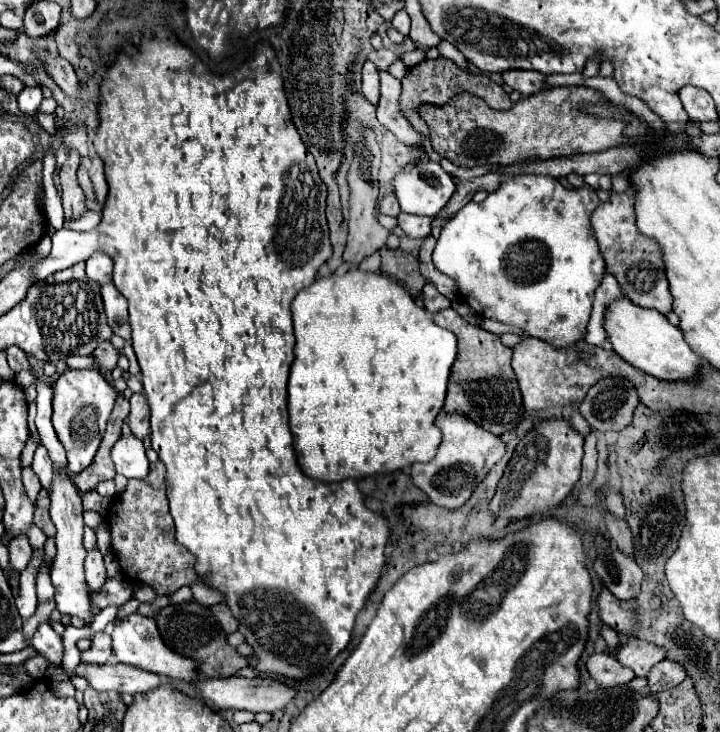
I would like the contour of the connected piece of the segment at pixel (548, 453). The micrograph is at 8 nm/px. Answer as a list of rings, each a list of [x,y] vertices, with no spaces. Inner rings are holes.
[[[548,418],[536,422],[534,428],[516,446],[504,476],[498,482],[496,496],[490,502],[492,514],[516,520],[532,514],[546,514],[550,508],[558,506],[580,478],[580,460],[584,454],[582,444],[584,438],[572,428],[570,420]]]

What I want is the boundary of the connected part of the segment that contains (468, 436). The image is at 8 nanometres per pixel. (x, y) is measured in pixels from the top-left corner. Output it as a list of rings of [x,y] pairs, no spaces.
[[[438,414],[436,426],[442,432],[442,442],[438,446],[436,456],[430,462],[412,464],[412,482],[420,490],[428,494],[428,498],[442,508],[460,508],[474,488],[484,480],[488,470],[504,456],[506,446],[492,432],[484,432],[484,428],[476,428],[472,420],[464,420],[464,416],[444,416]]]

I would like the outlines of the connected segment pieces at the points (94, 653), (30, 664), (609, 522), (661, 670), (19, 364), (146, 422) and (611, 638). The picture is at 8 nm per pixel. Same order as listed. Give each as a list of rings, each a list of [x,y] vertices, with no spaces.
[[[98,632],[94,638],[92,638],[92,646],[90,650],[82,652],[82,662],[88,662],[88,664],[106,664],[112,654],[112,640],[108,638],[108,634],[104,632]]]
[[[34,656],[34,658],[30,658],[28,662],[24,662],[24,668],[28,668],[28,674],[32,676],[32,678],[42,678],[44,676],[44,672],[46,672],[46,668],[48,668],[48,662],[44,660],[44,656]]]
[[[612,514],[606,516],[606,530],[610,538],[616,542],[618,550],[624,552],[626,556],[634,556],[634,546],[632,546],[632,534],[626,524],[626,520],[618,520]]]
[[[662,660],[656,666],[652,666],[652,670],[648,672],[646,678],[648,678],[648,690],[652,694],[658,694],[658,692],[678,686],[686,678],[686,672],[680,664],[672,662],[672,660]]]
[[[8,348],[6,350],[6,360],[10,364],[10,368],[18,374],[22,370],[30,370],[30,362],[26,358],[26,354],[20,348]]]
[[[132,394],[128,426],[134,436],[144,438],[150,434],[150,408],[144,394]]]
[[[606,624],[602,626],[602,638],[606,640],[606,644],[608,644],[608,650],[614,654],[620,646],[622,646],[622,638],[614,632],[614,630],[610,630]]]

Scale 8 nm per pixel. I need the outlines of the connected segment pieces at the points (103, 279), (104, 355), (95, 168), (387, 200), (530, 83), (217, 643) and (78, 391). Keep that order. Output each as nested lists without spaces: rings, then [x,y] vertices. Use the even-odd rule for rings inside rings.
[[[94,252],[86,260],[86,274],[98,284],[106,284],[112,280],[112,266],[112,258],[106,252]]]
[[[104,341],[99,344],[92,356],[100,369],[112,372],[117,367],[119,350],[115,349],[110,341]]]
[[[98,156],[92,158],[92,166],[90,166],[90,176],[92,176],[92,184],[96,188],[96,198],[100,204],[106,202],[106,192],[108,192],[108,184],[106,184],[106,174],[104,174],[104,164]]]
[[[388,194],[380,200],[378,204],[378,212],[380,214],[388,214],[388,216],[398,216],[400,214],[400,206],[398,206],[398,200],[394,194]]]
[[[512,70],[512,72],[504,72],[502,76],[504,76],[504,82],[512,90],[518,90],[522,96],[532,96],[532,94],[542,92],[546,88],[546,76],[540,72]]]
[[[196,600],[184,602],[182,606],[166,606],[154,616],[154,620],[158,624],[164,644],[172,652],[194,660],[198,674],[204,678],[234,676],[240,668],[248,666],[248,660],[244,656],[240,656],[232,646],[228,646],[226,632],[220,628],[218,620],[214,620],[212,612],[206,606],[198,604]]]
[[[96,368],[66,370],[64,374],[58,376],[58,380],[52,388],[54,388],[52,424],[54,424],[54,430],[60,438],[60,442],[66,448],[68,470],[72,474],[78,474],[86,466],[90,466],[90,462],[98,450],[98,444],[106,430],[106,422],[110,418],[118,392],[102,378],[102,374]]]

